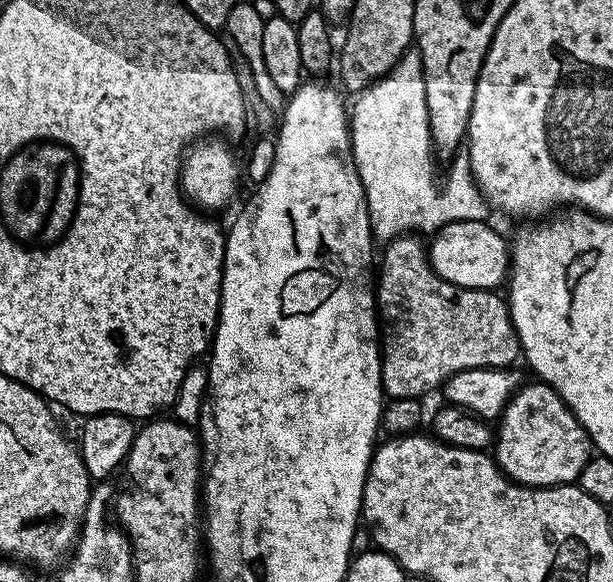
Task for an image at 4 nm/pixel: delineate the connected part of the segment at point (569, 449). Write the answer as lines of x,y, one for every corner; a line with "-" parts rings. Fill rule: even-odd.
532,383
518,388
500,414
495,428
496,462
509,479
528,488
572,484
594,455
594,446
557,391
549,384

